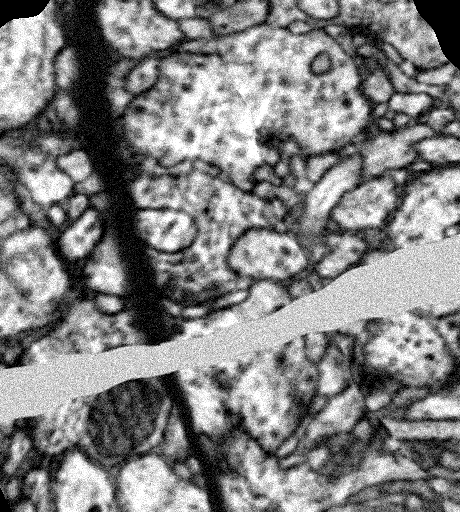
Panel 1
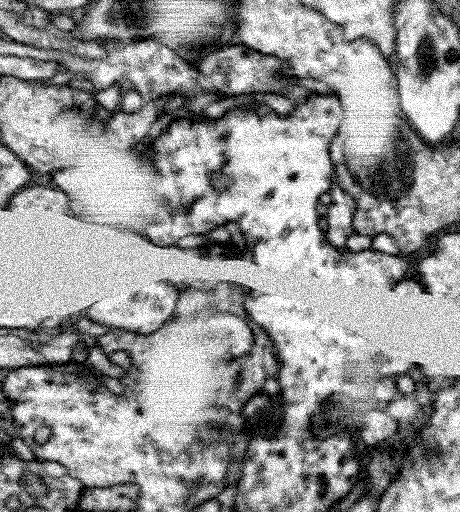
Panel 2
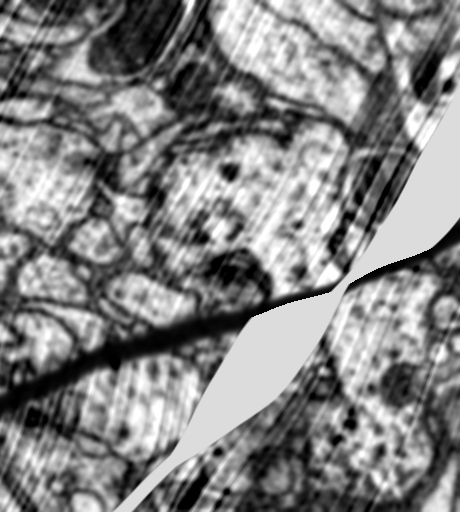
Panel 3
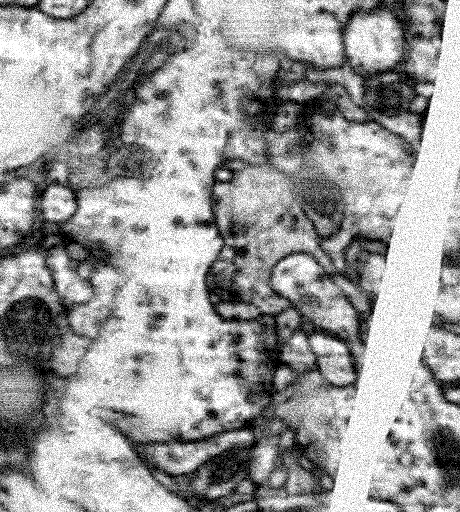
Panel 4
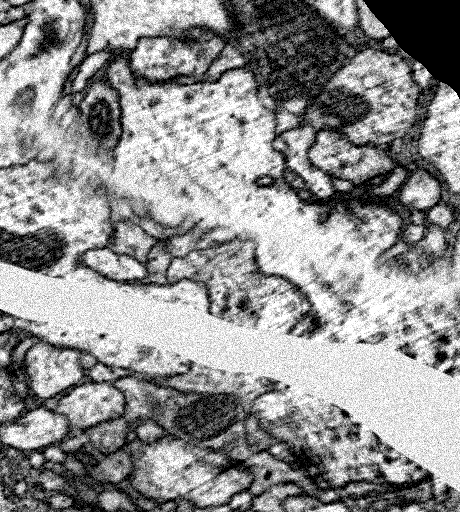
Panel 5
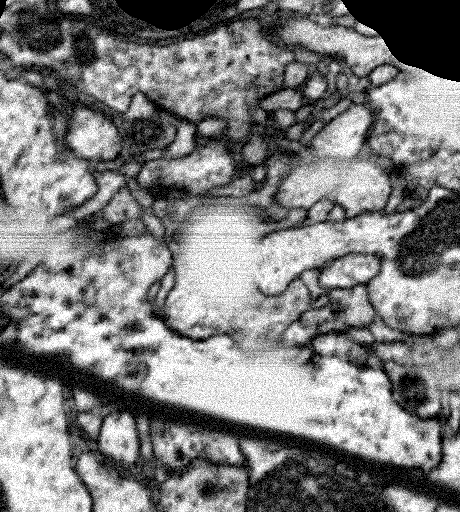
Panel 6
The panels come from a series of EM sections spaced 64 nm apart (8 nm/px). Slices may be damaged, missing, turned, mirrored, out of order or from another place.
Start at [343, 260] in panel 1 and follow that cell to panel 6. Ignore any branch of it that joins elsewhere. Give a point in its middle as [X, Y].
[352, 269]

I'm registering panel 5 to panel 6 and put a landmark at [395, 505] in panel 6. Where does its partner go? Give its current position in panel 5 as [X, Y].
[210, 3]

